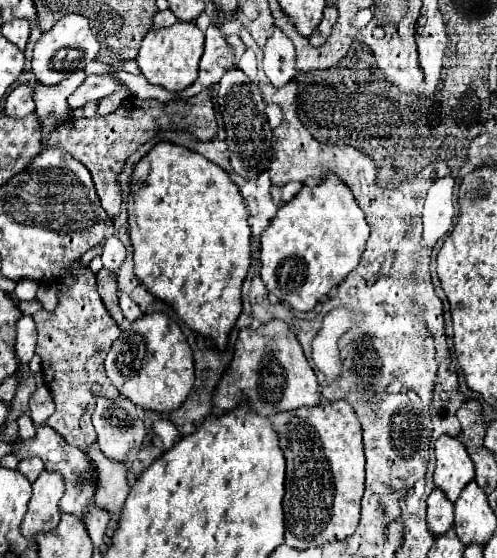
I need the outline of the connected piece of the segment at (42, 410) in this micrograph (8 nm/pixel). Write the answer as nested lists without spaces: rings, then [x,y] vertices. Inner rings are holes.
[[[46,385],[38,387],[30,397],[30,417],[34,425],[42,425],[54,413],[54,401]]]

